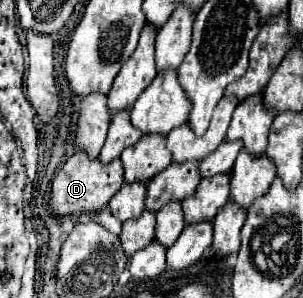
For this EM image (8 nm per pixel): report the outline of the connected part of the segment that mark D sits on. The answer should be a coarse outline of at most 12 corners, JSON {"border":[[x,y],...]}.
{"border":[[84,152],[52,180],[56,218],[98,212],[124,182],[122,162]]}

